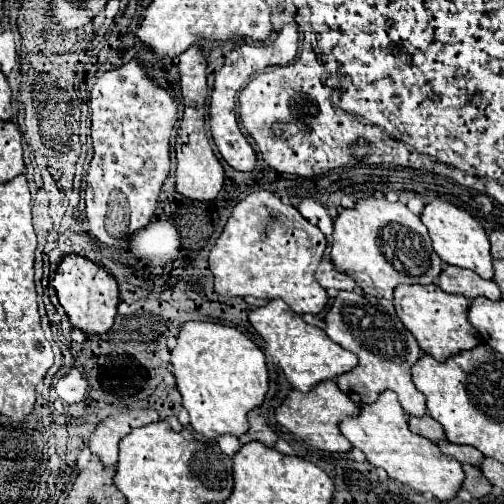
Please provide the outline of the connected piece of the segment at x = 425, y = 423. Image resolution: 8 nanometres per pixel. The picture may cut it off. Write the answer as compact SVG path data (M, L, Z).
M423 415L423 417L409 417L409 429L421 437L427 437L431 441L441 441L445 439L445 433L441 429L441 425L429 417L429 415Z

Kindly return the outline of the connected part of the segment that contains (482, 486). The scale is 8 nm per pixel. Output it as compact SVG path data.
M463 465L465 471L465 481L463 481L463 489L467 489L473 497L483 497L491 491L491 483L481 475L481 471L473 465Z

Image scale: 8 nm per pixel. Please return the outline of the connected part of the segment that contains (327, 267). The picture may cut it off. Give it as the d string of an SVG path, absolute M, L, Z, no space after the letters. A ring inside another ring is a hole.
M323 259L319 263L319 267L317 267L317 281L319 281L321 287L325 287L325 289L333 287L337 291L339 289L353 291L353 287L355 287L355 281L351 277L345 277L345 273L337 271L329 259Z

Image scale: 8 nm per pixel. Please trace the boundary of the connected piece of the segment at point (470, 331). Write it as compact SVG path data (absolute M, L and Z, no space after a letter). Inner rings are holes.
M435 283L399 285L393 291L393 307L401 323L413 333L413 337L417 339L423 351L429 351L435 359L441 359L441 361L453 353L473 349L473 345L479 343L477 331L469 325L465 317L467 305L469 305L467 297L461 297L457 293L445 293Z

